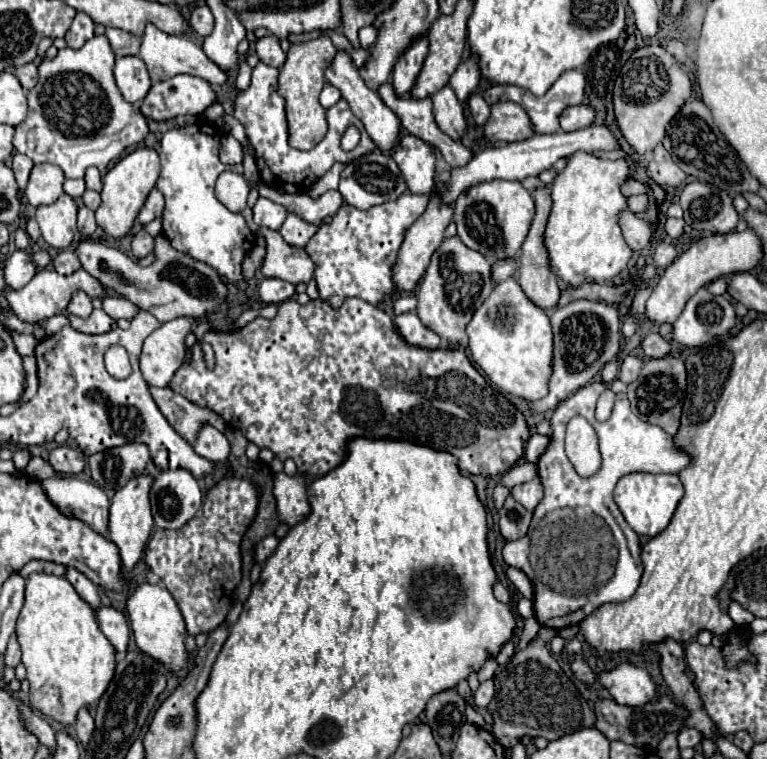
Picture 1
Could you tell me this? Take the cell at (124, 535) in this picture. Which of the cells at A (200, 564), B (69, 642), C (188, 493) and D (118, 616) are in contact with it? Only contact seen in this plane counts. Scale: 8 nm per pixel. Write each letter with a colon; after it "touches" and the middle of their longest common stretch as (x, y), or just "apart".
A: touches (147, 542)
B: apart
C: touches (149, 501)
D: apart

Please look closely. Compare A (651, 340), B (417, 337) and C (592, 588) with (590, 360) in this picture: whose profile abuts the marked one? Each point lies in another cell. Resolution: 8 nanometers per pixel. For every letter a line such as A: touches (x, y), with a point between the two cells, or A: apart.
A: apart
B: apart
C: touches (572, 393)

